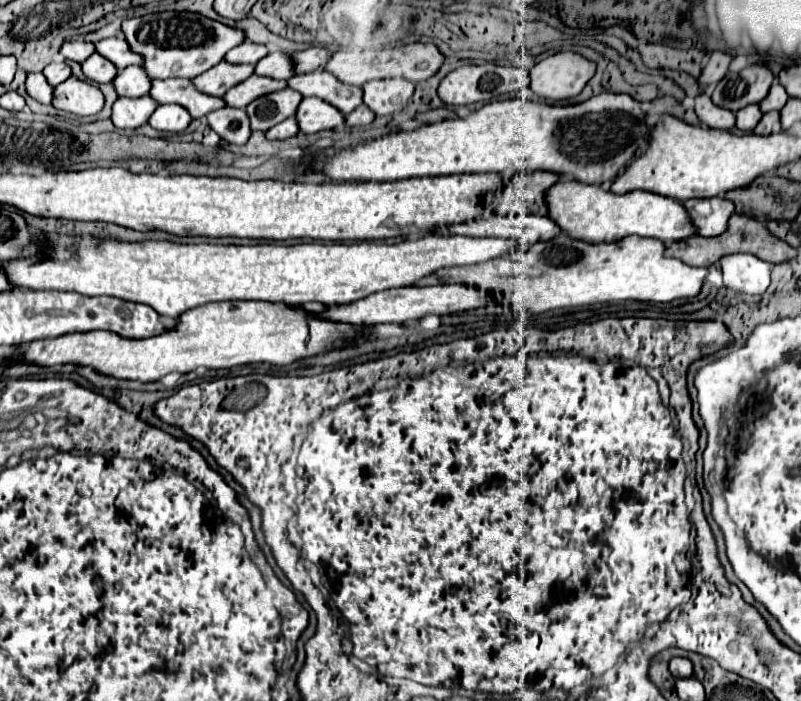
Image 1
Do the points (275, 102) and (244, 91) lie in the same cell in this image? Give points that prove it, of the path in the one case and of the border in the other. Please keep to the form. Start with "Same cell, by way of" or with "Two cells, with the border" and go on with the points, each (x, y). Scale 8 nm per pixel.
Two cells, with the border (245, 109), (251, 102), (253, 102), (253, 100), (263, 97), (265, 94), (270, 94), (271, 92), (280, 90), (282, 89), (282, 87), (288, 87)

